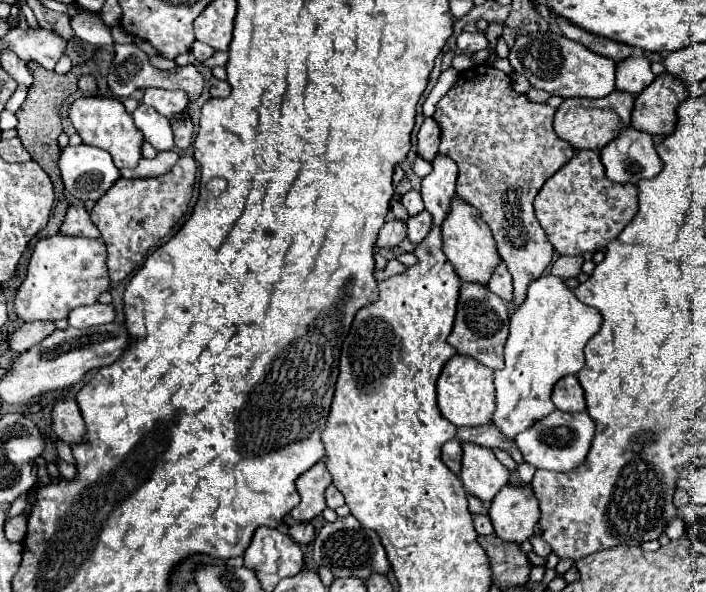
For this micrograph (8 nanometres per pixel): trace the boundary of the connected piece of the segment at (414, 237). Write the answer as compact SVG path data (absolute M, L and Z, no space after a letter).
M423 210L423 212L415 214L415 216L411 216L405 224L407 224L407 238L409 238L413 244L417 244L417 242L421 242L421 240L427 236L427 232L431 230L431 216Z

